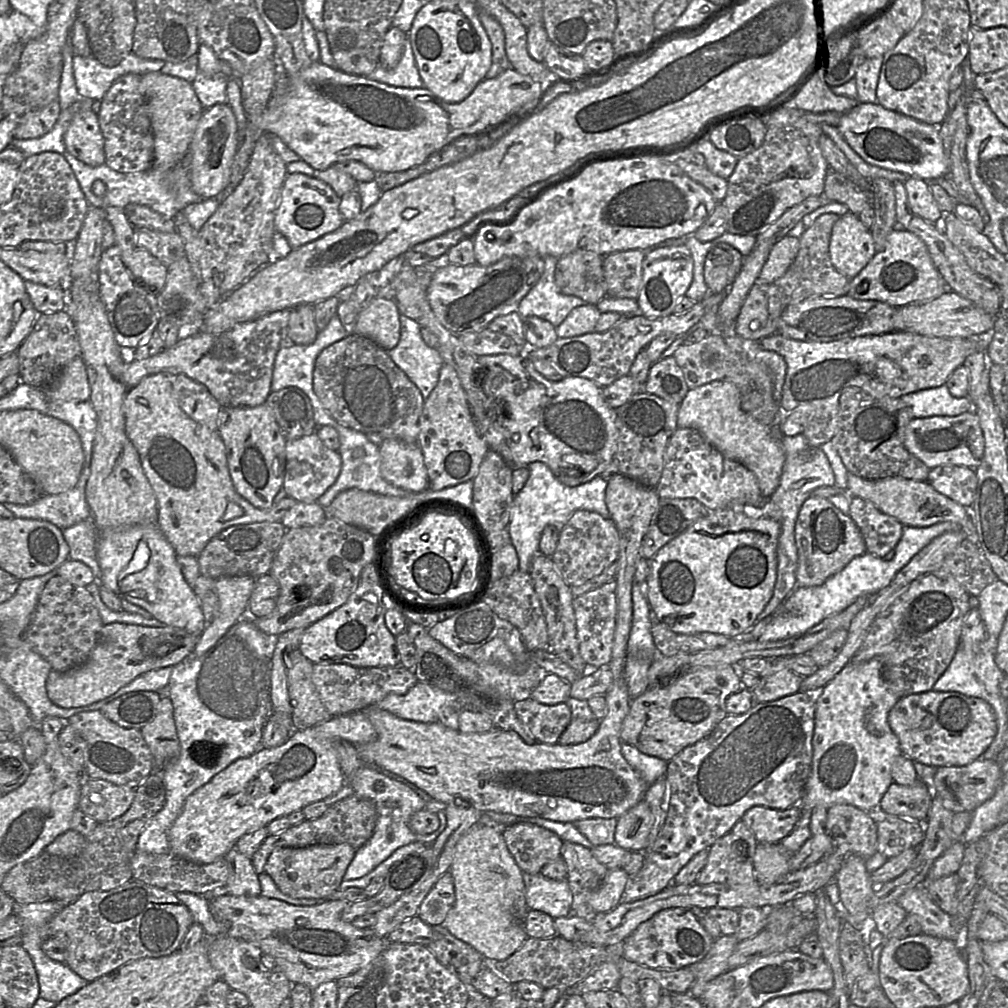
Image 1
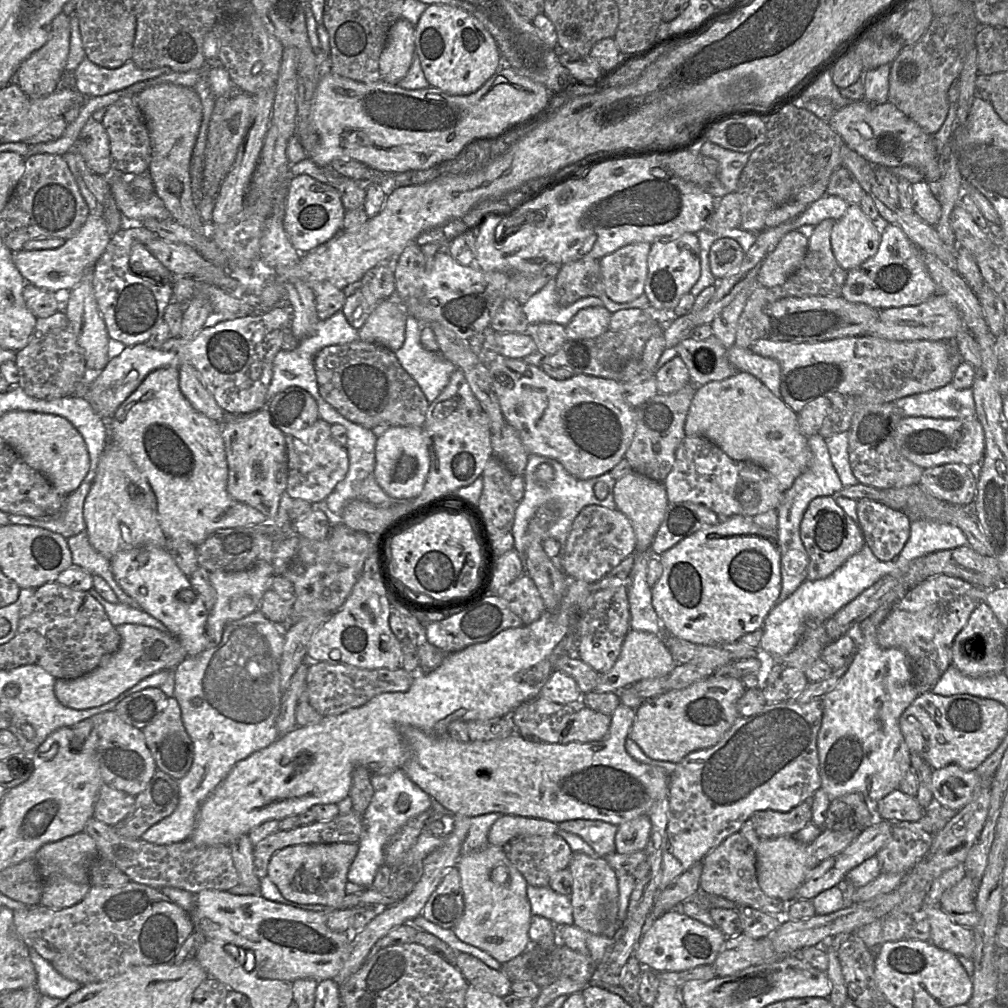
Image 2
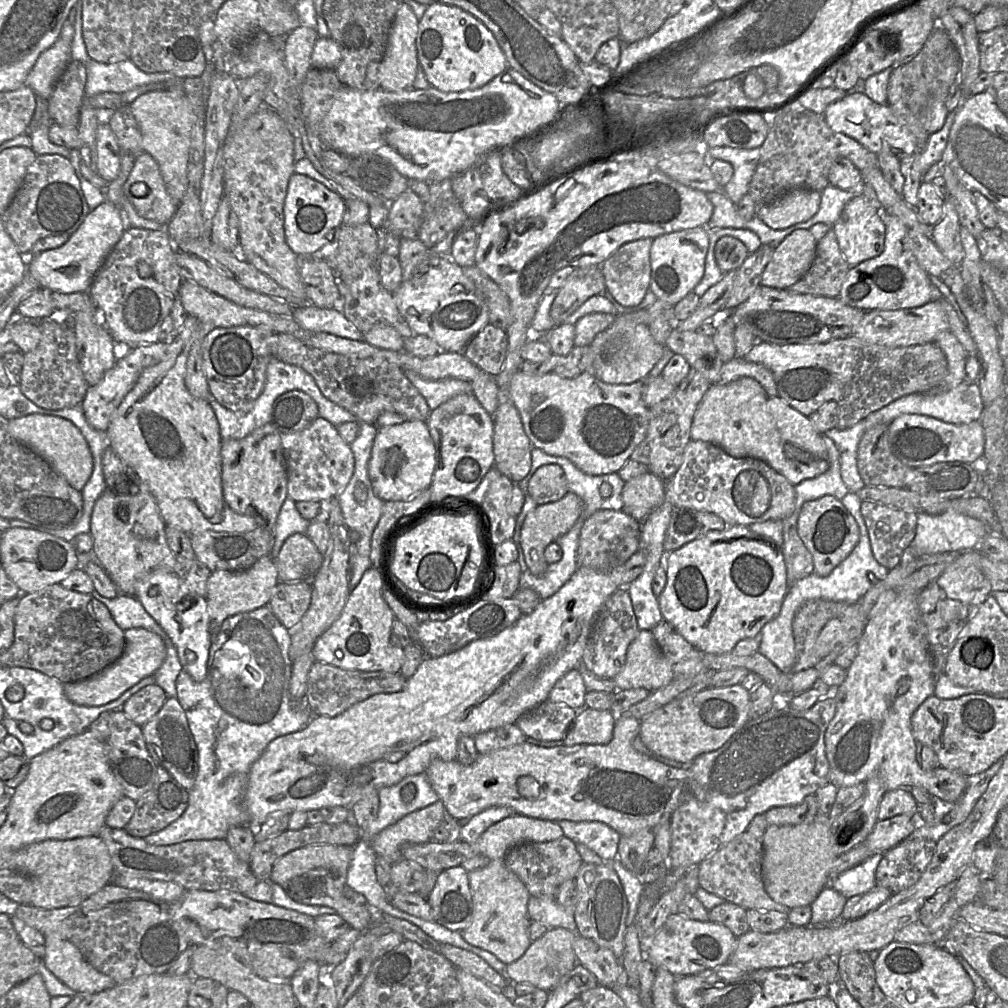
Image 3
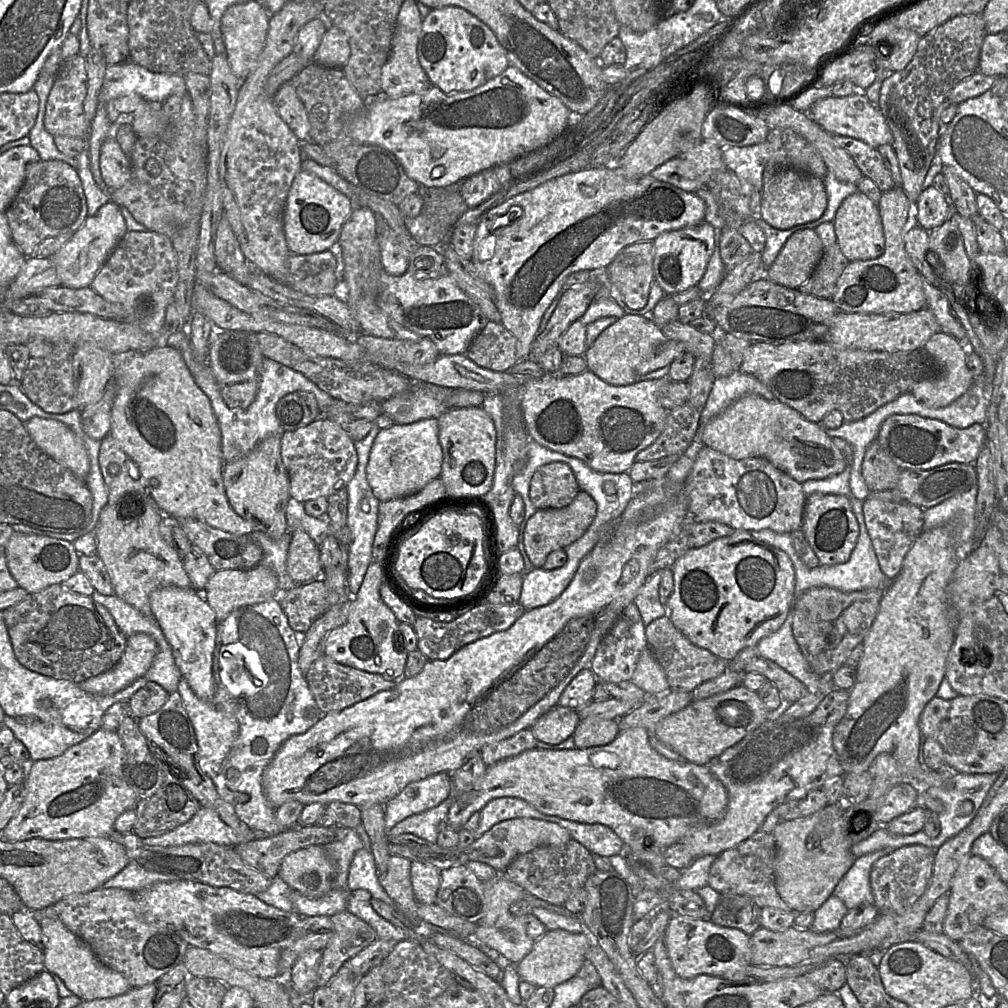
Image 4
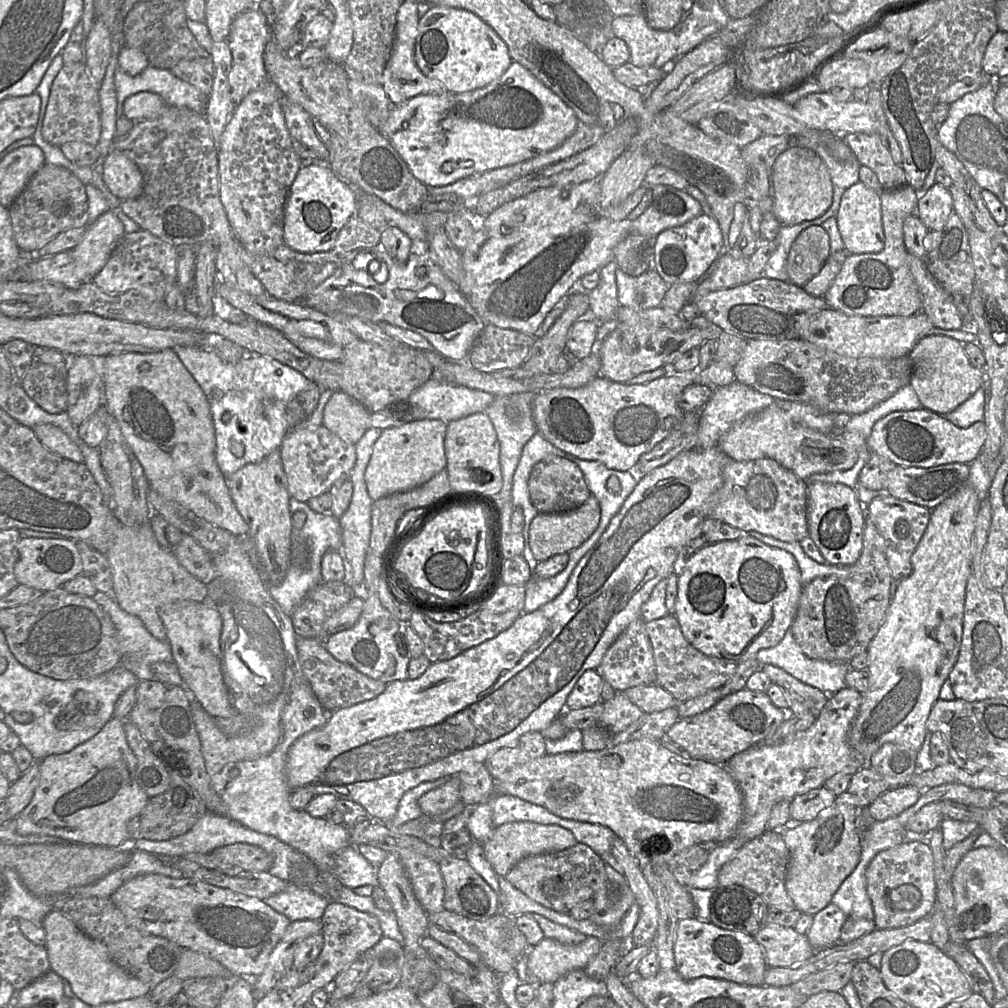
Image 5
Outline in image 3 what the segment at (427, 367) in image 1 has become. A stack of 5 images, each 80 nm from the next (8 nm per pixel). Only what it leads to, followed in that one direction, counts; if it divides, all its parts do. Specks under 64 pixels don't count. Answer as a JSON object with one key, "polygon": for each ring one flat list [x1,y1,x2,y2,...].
{"polygon":[[412,370,404,371,412,384,426,399,430,410,436,409,450,398,460,394,472,394,471,382,457,379,444,378,431,380,424,378]]}

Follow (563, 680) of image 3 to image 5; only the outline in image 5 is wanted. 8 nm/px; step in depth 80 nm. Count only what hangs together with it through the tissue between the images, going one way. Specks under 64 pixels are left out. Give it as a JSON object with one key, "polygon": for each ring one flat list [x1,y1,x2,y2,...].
{"polygon":[[596,669,586,670,577,680,567,697,566,708,578,709,598,703,602,687,602,676]]}

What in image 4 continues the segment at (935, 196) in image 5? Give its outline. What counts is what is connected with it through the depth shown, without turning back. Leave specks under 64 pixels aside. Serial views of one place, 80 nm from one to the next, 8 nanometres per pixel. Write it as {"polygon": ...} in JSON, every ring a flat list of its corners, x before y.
{"polygon":[[934,186,923,188,915,202,918,225,932,231,940,227,949,216,951,201]]}

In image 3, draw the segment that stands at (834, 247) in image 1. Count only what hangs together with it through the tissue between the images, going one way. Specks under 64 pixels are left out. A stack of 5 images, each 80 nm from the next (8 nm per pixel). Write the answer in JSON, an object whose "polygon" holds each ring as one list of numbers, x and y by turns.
{"polygon":[[862,194,848,201,832,229,850,267,877,257,884,250,882,212,872,208]]}

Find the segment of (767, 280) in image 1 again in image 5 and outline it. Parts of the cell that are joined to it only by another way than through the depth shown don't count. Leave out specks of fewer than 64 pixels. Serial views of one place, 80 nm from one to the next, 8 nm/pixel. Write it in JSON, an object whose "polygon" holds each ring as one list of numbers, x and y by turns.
{"polygon":[[821,225,804,229,792,243,787,257,788,281,804,286,820,272,830,254,829,235]]}

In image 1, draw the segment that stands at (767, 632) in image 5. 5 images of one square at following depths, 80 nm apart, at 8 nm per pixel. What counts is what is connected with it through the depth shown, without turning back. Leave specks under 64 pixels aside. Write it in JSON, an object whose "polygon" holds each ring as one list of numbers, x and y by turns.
{"polygon":[[733,507,708,511,708,513,694,522,688,529,664,545,650,559,650,572,646,580,646,598,656,620,665,624,670,630,679,634,712,633,727,638,736,638,749,631,757,622,758,615,763,611,773,595,777,575,777,547,781,524,771,517,752,517,746,513,748,509]]}

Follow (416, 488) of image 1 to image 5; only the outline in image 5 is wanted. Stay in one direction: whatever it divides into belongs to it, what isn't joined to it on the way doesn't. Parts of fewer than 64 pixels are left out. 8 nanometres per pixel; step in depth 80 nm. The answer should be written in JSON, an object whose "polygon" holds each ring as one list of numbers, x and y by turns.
{"polygon":[[422,419,382,430,365,470,365,483,372,500,413,489,445,469,446,429,447,423,442,420]]}

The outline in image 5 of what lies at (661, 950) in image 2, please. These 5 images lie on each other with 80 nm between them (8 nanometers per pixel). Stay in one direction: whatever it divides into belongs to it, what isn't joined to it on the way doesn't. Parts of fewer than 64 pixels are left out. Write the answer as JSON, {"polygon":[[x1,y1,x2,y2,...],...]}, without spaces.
{"polygon":[[695,917,680,919,674,941,675,970,684,979,719,978,742,985,763,986,768,968,764,952,754,936,717,927]]}

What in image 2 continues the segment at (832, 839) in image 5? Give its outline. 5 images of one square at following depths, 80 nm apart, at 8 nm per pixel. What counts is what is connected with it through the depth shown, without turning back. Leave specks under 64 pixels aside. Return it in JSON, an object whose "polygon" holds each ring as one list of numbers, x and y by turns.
{"polygon":[[781,836,772,839,760,839,756,852,756,873,758,883,763,892,772,898,791,903,797,899,797,891,804,882,809,870,812,868,812,856,808,853,808,845,793,838]]}

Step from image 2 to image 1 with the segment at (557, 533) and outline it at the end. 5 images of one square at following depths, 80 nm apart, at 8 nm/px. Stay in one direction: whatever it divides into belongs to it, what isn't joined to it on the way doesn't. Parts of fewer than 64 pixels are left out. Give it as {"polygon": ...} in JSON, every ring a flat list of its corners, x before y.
{"polygon":[[531,462,527,468,529,470,528,479,523,488,513,496,507,529,510,542,517,552,519,570,529,573,531,561,534,555,539,552,541,534,546,526,552,525,560,531,577,510,596,512,603,518,610,518,610,514,605,503,605,490,608,481,601,476,596,476,578,486,567,486,561,483,543,462]]}

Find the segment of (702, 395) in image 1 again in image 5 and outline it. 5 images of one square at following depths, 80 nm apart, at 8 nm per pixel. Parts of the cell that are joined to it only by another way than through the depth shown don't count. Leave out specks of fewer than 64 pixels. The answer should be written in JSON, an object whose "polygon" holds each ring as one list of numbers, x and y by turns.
{"polygon":[[776,403,735,424,720,437,717,446,736,461,773,459,806,482,813,474,848,470,858,461,858,452,853,446,793,421]]}

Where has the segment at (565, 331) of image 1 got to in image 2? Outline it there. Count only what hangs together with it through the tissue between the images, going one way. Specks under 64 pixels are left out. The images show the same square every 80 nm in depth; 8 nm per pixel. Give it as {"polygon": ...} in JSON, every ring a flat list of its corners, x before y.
{"polygon":[[600,306,579,310,565,326,567,340,595,338,605,333,609,330,611,314]]}

